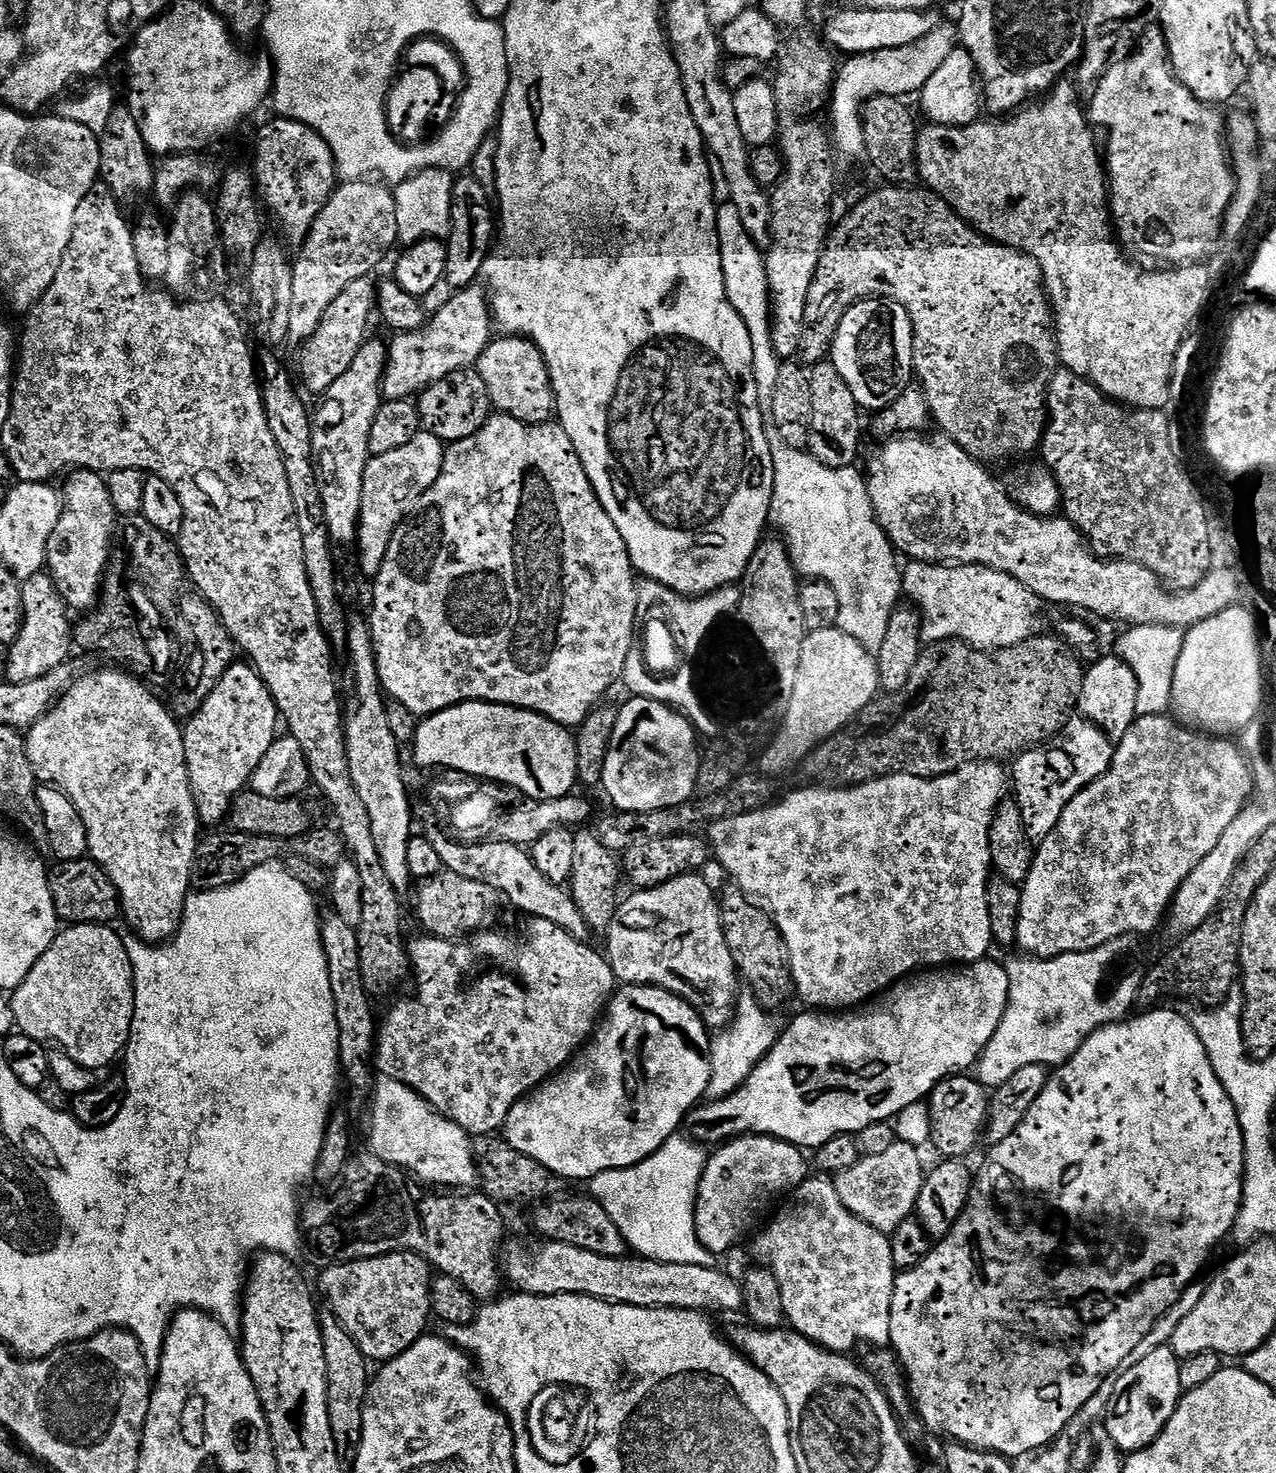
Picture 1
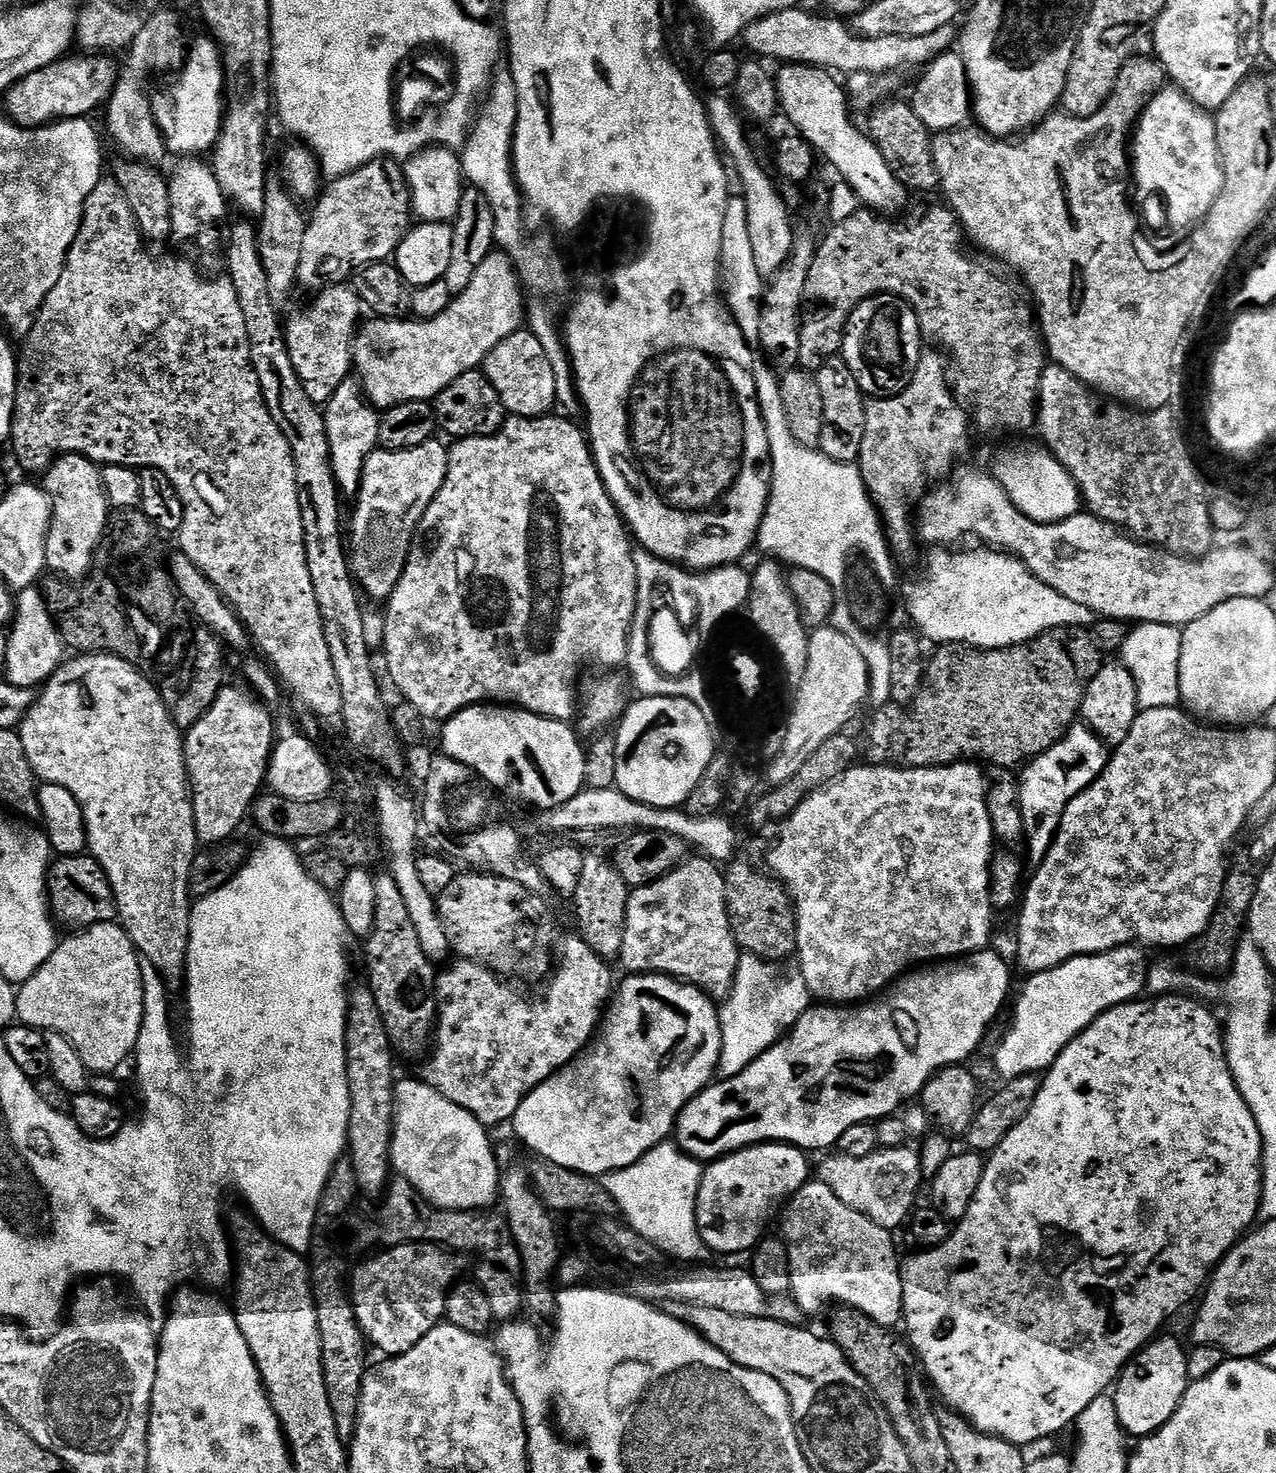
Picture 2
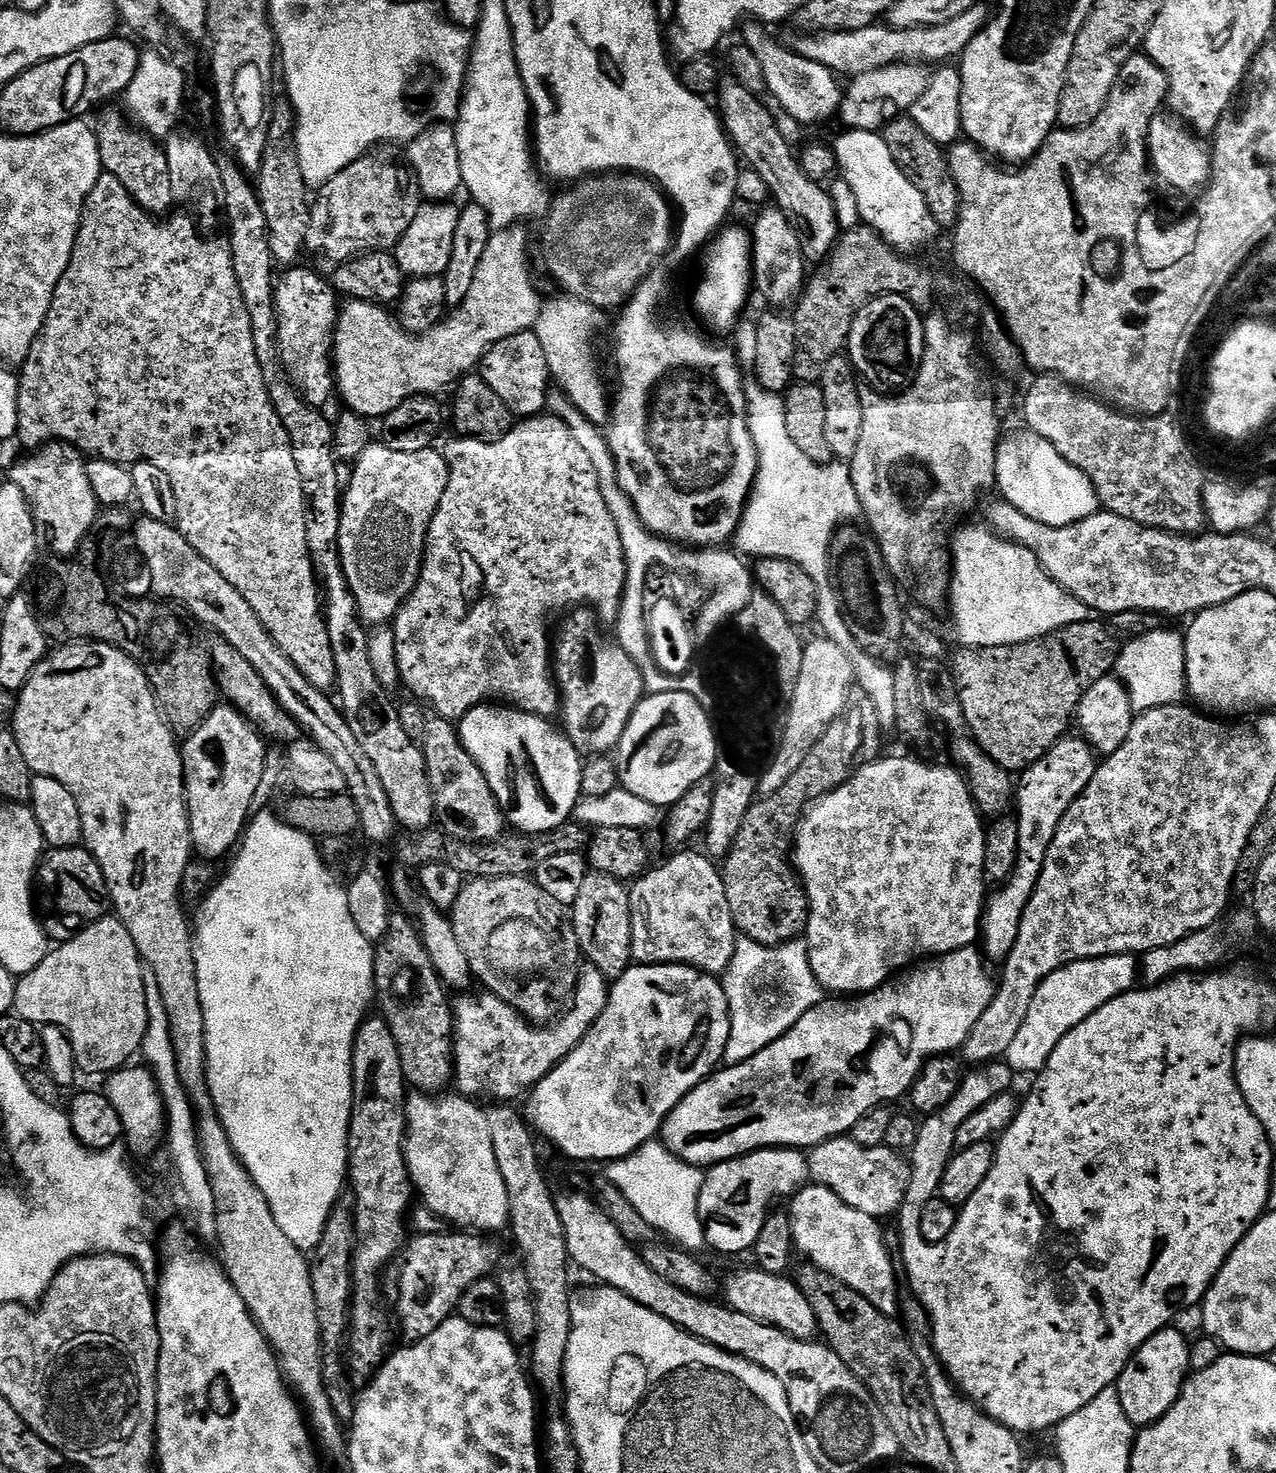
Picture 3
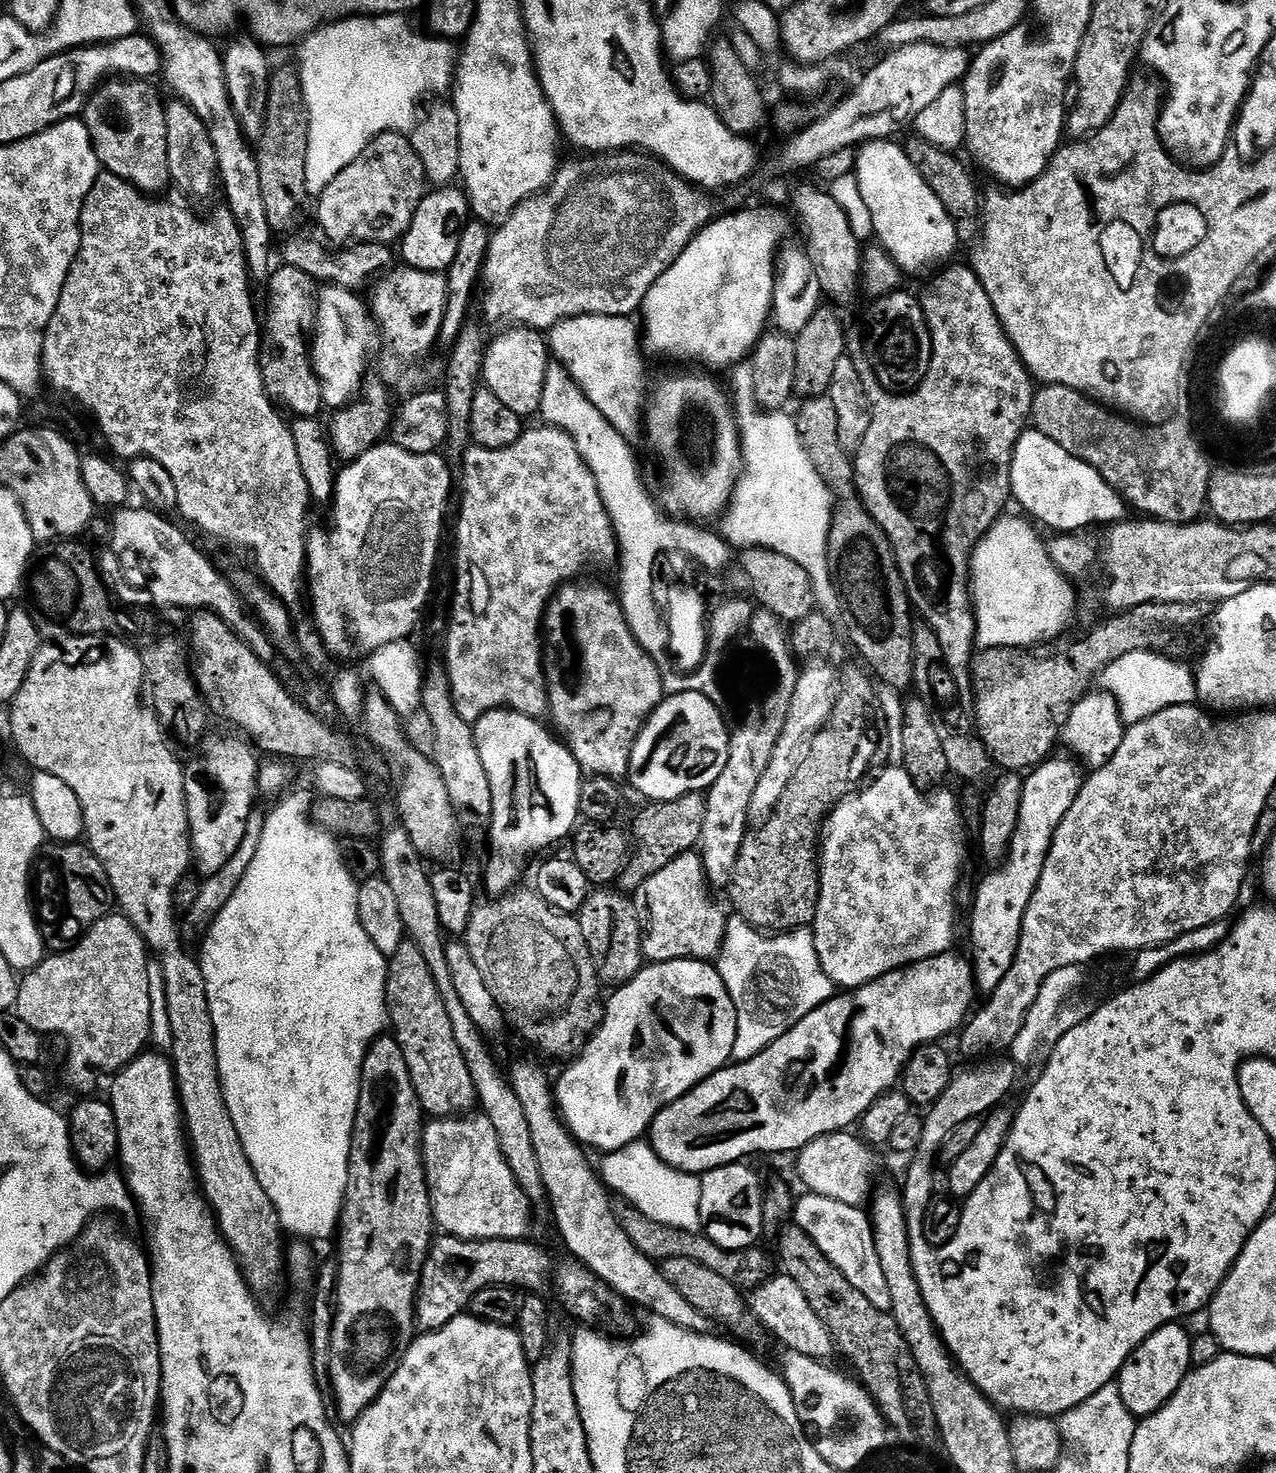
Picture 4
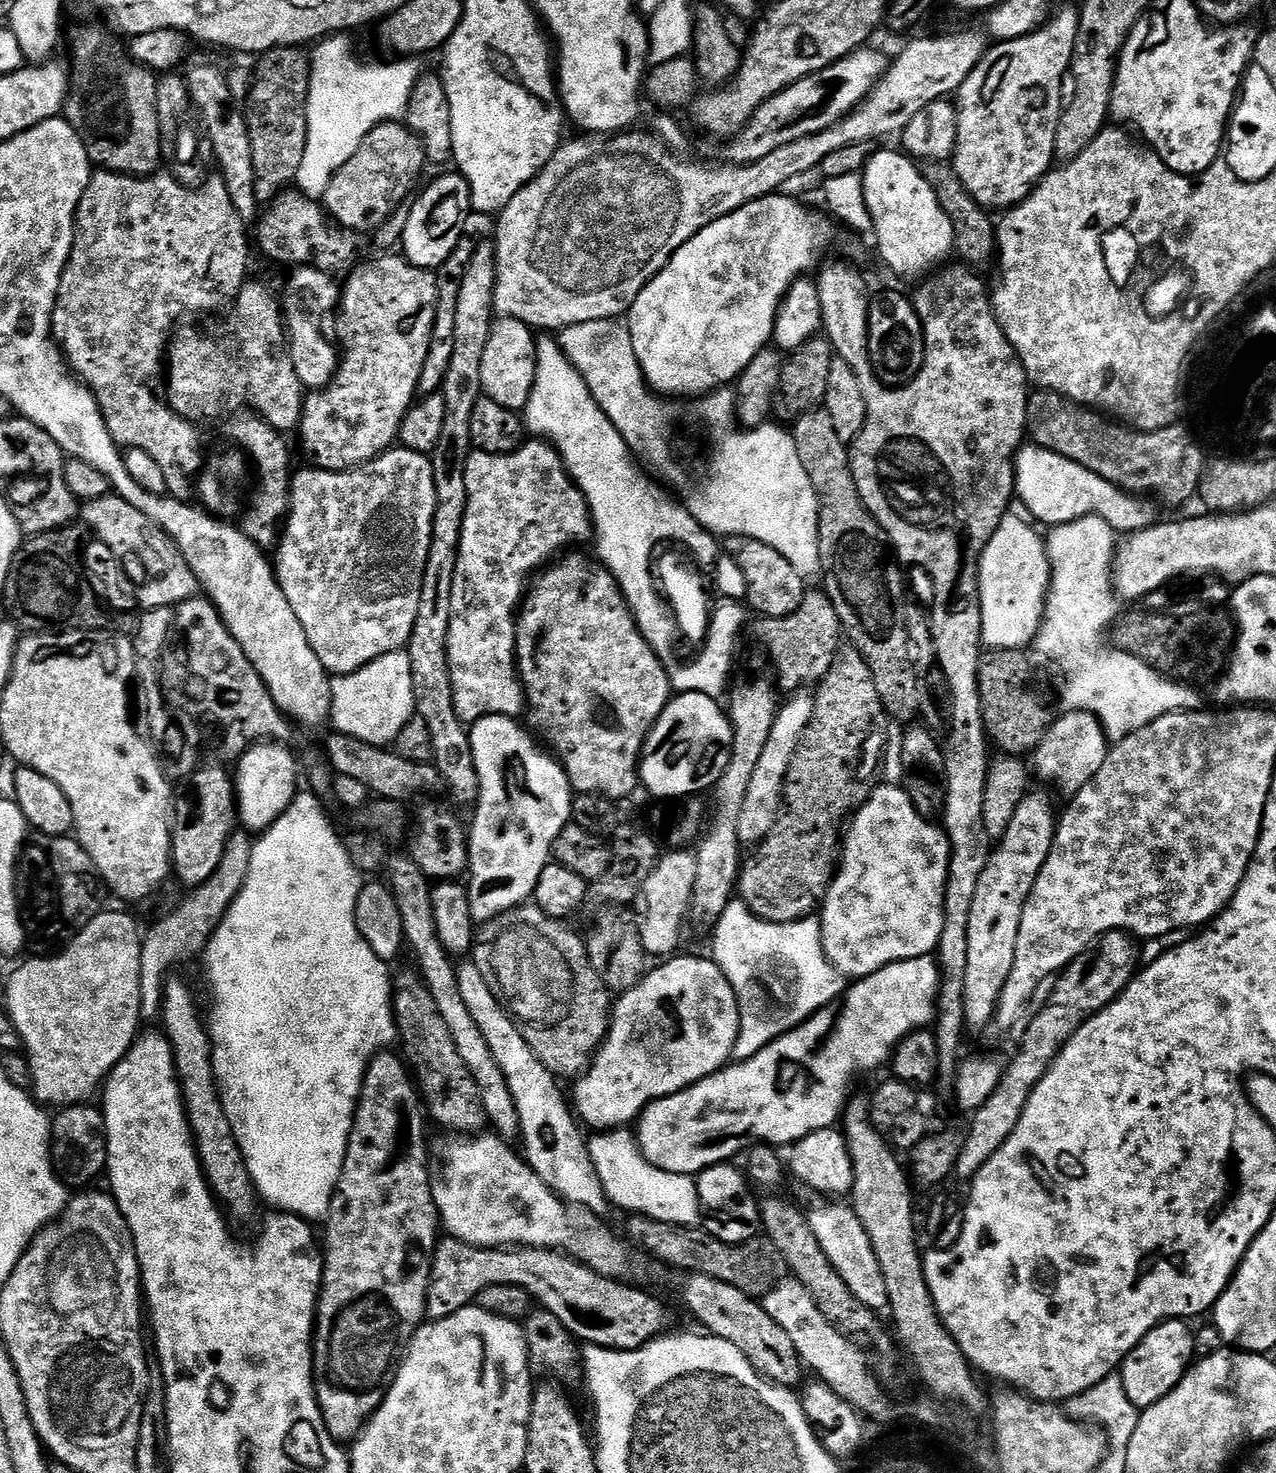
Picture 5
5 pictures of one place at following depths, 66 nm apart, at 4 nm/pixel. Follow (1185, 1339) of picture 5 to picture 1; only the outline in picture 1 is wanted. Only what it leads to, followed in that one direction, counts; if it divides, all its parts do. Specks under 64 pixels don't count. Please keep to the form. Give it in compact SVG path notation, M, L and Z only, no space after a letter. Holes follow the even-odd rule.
M1163 1344L1150 1350L1146 1358L1132 1360L1115 1377L1112 1384L1112 1401L1108 1403L1103 1423L1108 1424L1109 1438L1124 1451L1124 1454L1141 1452L1143 1448L1149 1448L1170 1422L1182 1395L1180 1361L1181 1357L1176 1355L1176 1351L1171 1346Z

